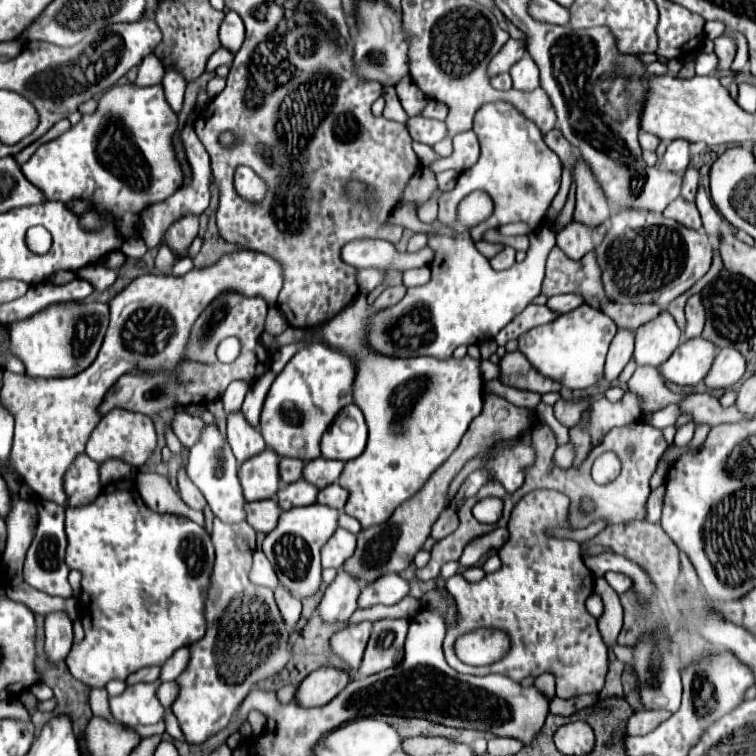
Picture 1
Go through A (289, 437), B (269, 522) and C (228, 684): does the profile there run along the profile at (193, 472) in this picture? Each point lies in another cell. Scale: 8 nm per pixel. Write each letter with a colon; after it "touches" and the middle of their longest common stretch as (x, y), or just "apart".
A: apart
B: touches (245, 512)
C: touches (228, 522)

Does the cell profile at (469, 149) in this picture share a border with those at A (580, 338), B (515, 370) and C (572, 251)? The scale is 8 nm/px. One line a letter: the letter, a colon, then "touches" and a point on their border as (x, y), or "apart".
A: apart
B: apart
C: apart

